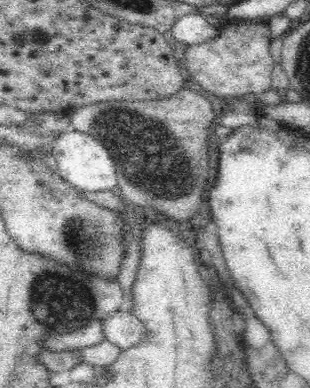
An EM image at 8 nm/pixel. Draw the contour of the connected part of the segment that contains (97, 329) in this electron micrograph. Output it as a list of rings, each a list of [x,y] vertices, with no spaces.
[[[95,320],[69,334],[47,335],[42,344],[46,350],[53,352],[93,346],[104,340],[101,325],[102,320]]]

